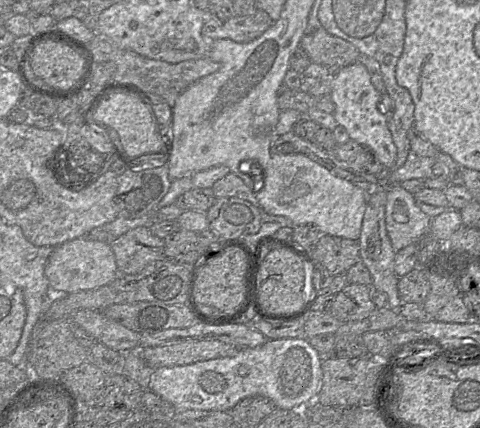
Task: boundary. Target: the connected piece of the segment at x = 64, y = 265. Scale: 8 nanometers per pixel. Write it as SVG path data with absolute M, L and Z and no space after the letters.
M80 237L54 247L45 266L45 276L55 294L70 294L104 286L119 275L116 259L109 242Z

